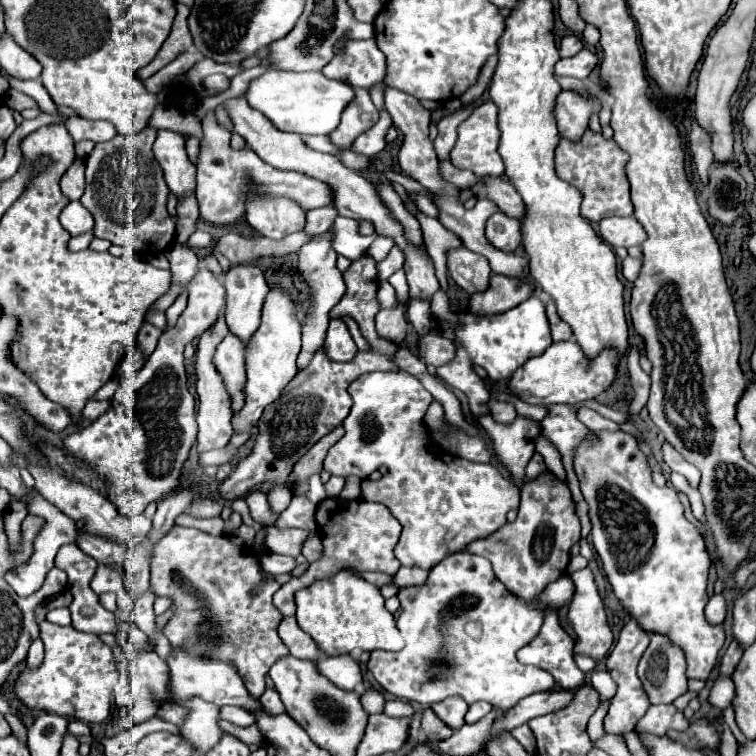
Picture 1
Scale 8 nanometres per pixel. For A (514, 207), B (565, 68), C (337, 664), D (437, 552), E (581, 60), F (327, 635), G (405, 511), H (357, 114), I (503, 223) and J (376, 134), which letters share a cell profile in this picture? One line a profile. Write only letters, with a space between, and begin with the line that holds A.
A
B E
C
D G
F
H
I
J

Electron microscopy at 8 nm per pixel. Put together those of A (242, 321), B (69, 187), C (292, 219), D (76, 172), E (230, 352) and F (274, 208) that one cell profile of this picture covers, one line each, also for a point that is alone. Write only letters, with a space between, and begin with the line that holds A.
A
B D
C F
E

